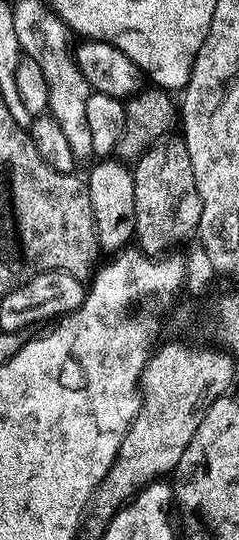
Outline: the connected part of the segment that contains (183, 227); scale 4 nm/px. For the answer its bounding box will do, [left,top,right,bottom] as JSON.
[133,134,202,254]

